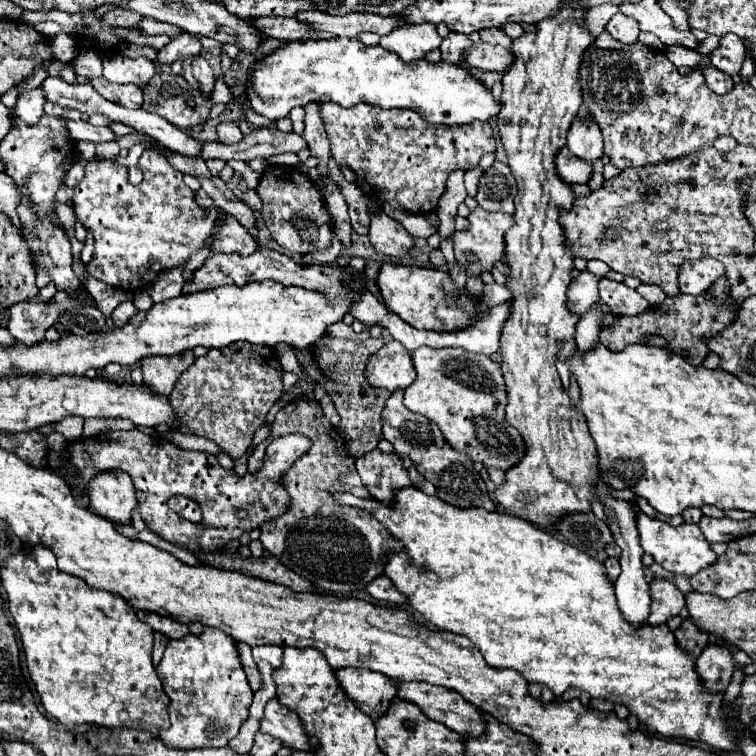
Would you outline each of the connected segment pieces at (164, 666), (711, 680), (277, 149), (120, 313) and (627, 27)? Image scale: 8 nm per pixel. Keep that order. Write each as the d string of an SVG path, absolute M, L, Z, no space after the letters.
M204 627L200 635L186 635L166 645L162 663L156 675L170 697L170 729L160 731L164 745L172 749L194 747L224 747L240 733L252 703L252 689L242 671L236 641L220 629Z
M710 643L702 651L702 655L696 661L700 679L704 681L706 689L712 691L724 691L732 679L734 671L734 659L732 651L726 645Z
M262 127L262 129L252 129L250 135L244 135L244 139L234 145L204 143L202 159L250 161L256 157L270 159L280 153L300 153L302 149L308 149L302 135L282 133L276 127Z
M124 301L120 303L114 311L112 311L112 321L116 327L122 327L126 325L126 321L130 321L130 317L136 313L136 307L132 301Z
M616 13L616 15L608 21L606 29L608 29L608 33L610 33L614 39L618 39L618 41L622 41L622 43L628 43L628 45L630 45L630 43L636 43L636 41L638 41L638 33L640 33L638 21L626 17L624 13Z

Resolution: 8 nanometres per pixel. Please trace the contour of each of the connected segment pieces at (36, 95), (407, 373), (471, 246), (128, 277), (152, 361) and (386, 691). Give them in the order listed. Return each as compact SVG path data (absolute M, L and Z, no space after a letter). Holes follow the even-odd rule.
M36 87L36 89L20 93L14 113L24 123L34 125L34 123L38 123L38 117L44 115L44 103L46 103L46 97L42 97L42 87Z
M390 341L368 359L366 381L376 389L406 389L416 379L412 353L398 341Z
M478 207L470 213L468 221L468 231L456 231L452 235L456 261L462 267L468 267L466 252L471 252L478 259L478 267L491 271L494 261L502 261L504 257L504 233L514 225L514 219L512 215L490 213Z
M146 149L138 161L138 169L144 177L138 185L132 185L126 167L112 159L96 159L86 163L84 179L74 187L72 207L76 217L96 239L96 259L86 265L90 275L118 289L138 291L152 283L158 273L184 265L196 251L204 249L210 237L214 237L210 245L212 253L250 255L258 249L256 241L234 217L218 207L198 207L194 191L184 185L182 173L164 155ZM218 219L224 219L224 223L216 229Z
M194 351L178 353L178 357L146 357L142 363L144 383L162 395L170 395L178 377L194 363Z
M338 669L336 677L350 699L366 713L374 715L372 721L382 717L390 707L390 701L396 697L396 685L390 677L368 671L368 669Z

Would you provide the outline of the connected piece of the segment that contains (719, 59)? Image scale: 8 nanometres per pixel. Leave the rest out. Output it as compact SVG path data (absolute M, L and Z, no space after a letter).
M734 33L722 37L720 47L710 53L712 65L726 75L740 75L744 59L746 59L746 47Z

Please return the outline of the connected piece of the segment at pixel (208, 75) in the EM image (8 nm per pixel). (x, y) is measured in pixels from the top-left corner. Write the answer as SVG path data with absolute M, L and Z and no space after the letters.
M198 57L192 67L194 67L194 79L200 83L202 97L210 99L210 95L214 91L214 83L216 83L216 77L214 77L214 71L212 71L210 63L204 57Z

